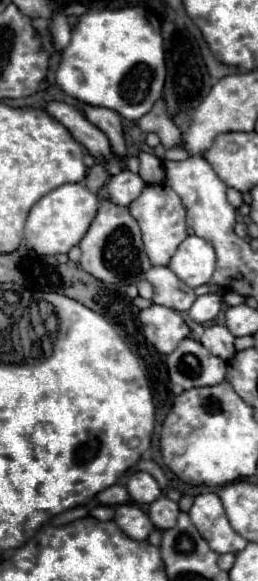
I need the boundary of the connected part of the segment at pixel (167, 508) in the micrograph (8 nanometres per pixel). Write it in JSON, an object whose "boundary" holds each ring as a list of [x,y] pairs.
{"boundary":[[[159,497],[153,505],[149,505],[149,519],[153,521],[155,529],[159,529],[159,531],[175,527],[177,515],[179,515],[177,503],[167,497]]]}

